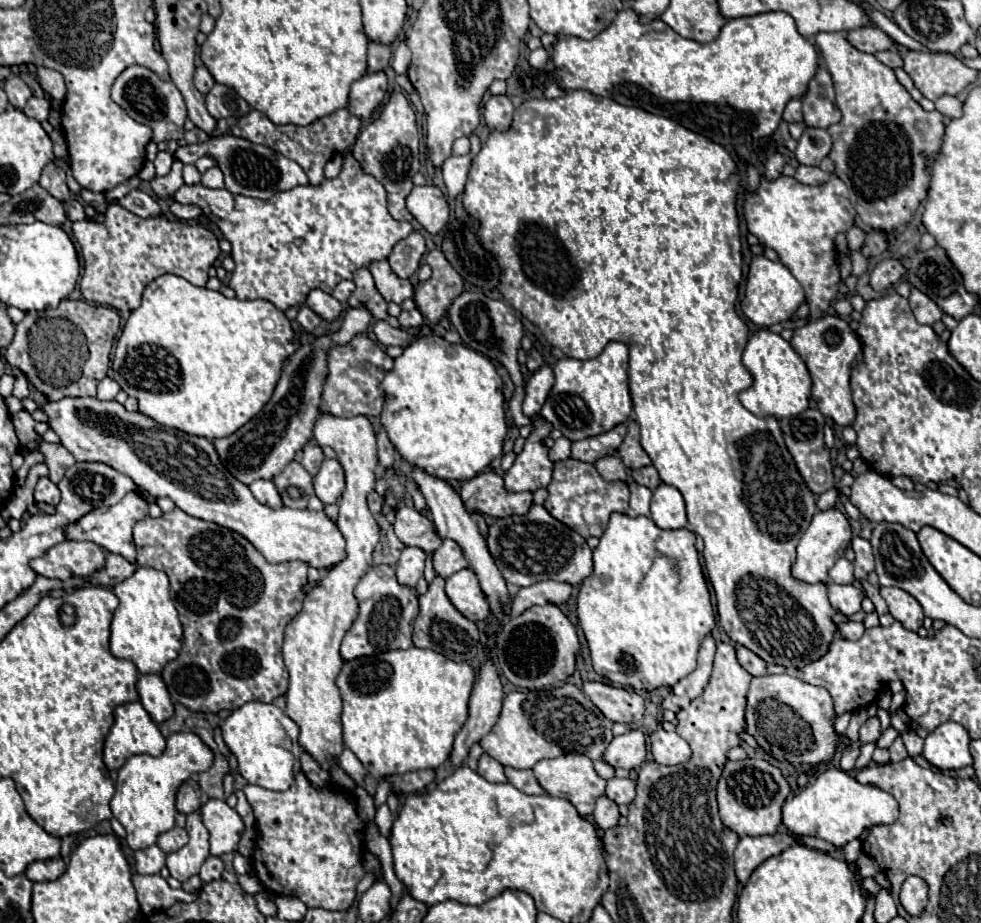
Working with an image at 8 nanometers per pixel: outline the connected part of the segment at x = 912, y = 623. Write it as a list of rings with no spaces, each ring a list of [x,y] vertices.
[[[880,587],[880,595],[888,605],[890,615],[904,625],[904,629],[918,631],[924,619],[924,611],[920,603],[906,591],[898,587]]]

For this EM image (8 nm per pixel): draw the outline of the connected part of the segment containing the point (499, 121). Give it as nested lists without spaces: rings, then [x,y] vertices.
[[[492,95],[486,101],[484,119],[486,119],[490,129],[506,131],[512,123],[512,113],[514,113],[514,105],[506,95]]]

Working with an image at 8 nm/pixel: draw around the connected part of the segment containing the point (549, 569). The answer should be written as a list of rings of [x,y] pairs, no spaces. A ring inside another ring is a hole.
[[[532,505],[526,515],[496,519],[488,527],[486,543],[502,577],[518,587],[546,579],[578,585],[592,573],[592,551],[586,539],[556,521],[542,505]]]

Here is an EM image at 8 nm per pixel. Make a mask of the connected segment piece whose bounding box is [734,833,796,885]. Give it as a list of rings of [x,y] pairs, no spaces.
[[[790,833],[762,835],[762,837],[742,837],[734,851],[734,869],[738,881],[744,885],[750,873],[764,863],[766,859],[782,853],[790,845],[794,845],[794,837]]]

